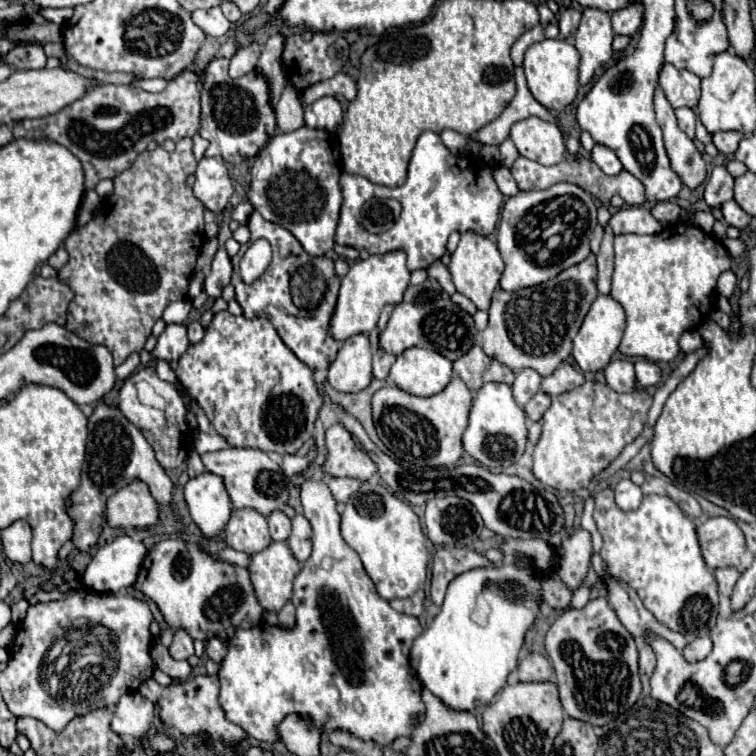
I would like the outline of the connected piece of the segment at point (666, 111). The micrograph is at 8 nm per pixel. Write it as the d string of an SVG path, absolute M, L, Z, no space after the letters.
M660 86L656 88L654 106L656 106L656 120L664 132L664 146L670 158L670 166L678 174L684 186L688 186L690 190L696 190L706 178L706 162L700 150L696 148L694 140L688 138L678 128L674 108L668 104Z

